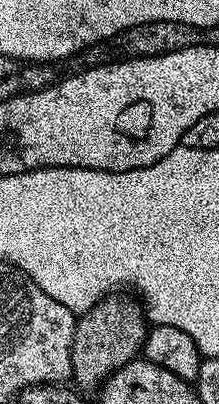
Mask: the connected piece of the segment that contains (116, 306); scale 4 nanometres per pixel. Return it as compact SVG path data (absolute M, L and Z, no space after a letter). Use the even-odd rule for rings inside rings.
M111 293L106 298L92 308L91 311L85 312L75 322L74 340L72 341L72 379L78 382L79 388L94 387L101 388L106 382L106 378L116 369L123 367L125 363L130 363L139 358L146 341L146 332L148 330L148 320L144 314L144 308L137 298L129 299L126 293Z

